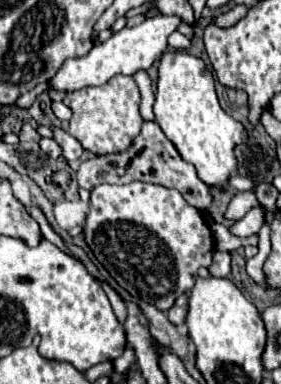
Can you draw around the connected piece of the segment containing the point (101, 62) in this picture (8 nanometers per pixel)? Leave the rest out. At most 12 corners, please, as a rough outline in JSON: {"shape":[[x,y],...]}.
{"shape":[[177,16],[147,18],[65,60],[49,88],[75,92],[147,70]]}

